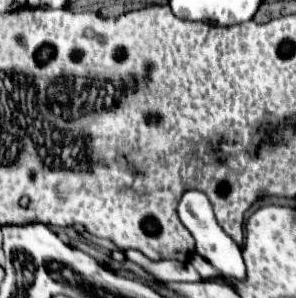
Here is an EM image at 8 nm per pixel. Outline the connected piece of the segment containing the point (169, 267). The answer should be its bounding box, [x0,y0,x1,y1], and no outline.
[126,250,202,282]

